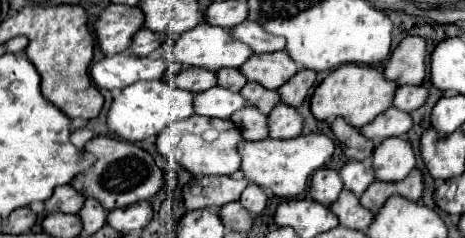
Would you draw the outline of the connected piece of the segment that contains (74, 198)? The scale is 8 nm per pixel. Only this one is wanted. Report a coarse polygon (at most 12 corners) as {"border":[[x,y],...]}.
{"border":[[69,184],[57,186],[45,210],[57,206],[65,214],[79,214],[85,196]]}

